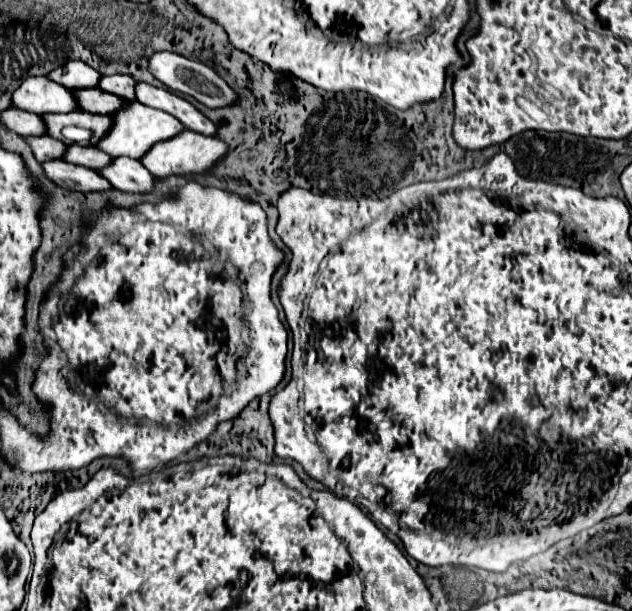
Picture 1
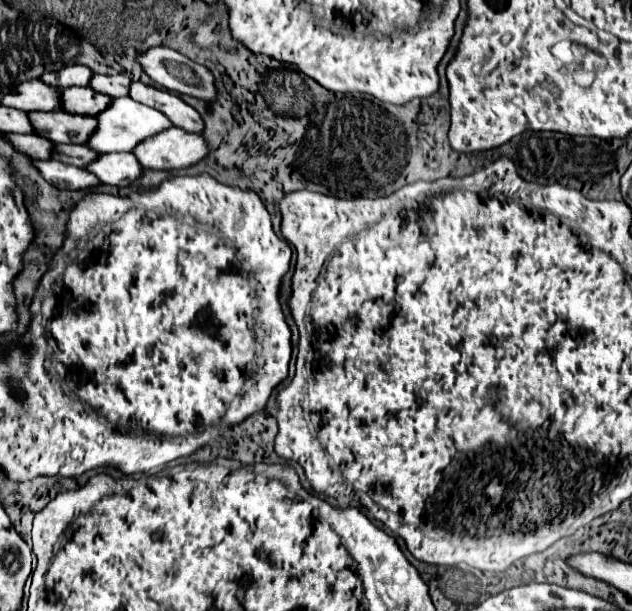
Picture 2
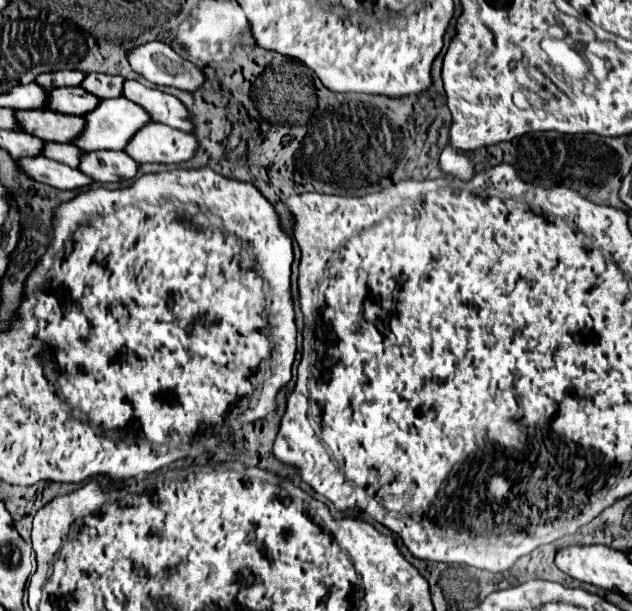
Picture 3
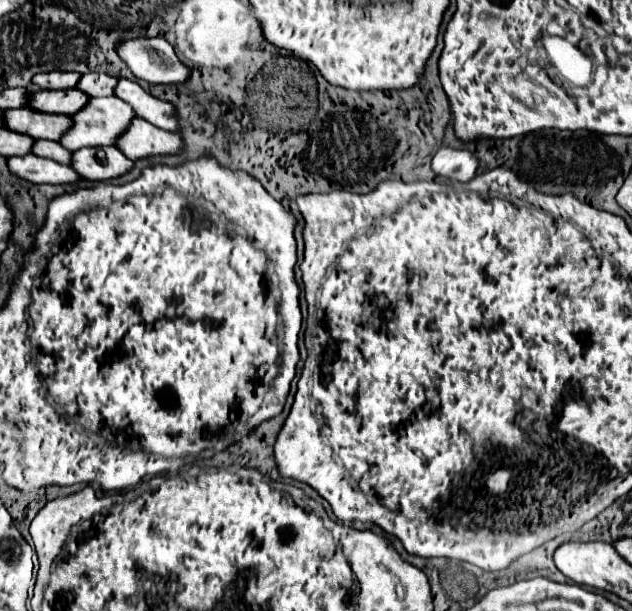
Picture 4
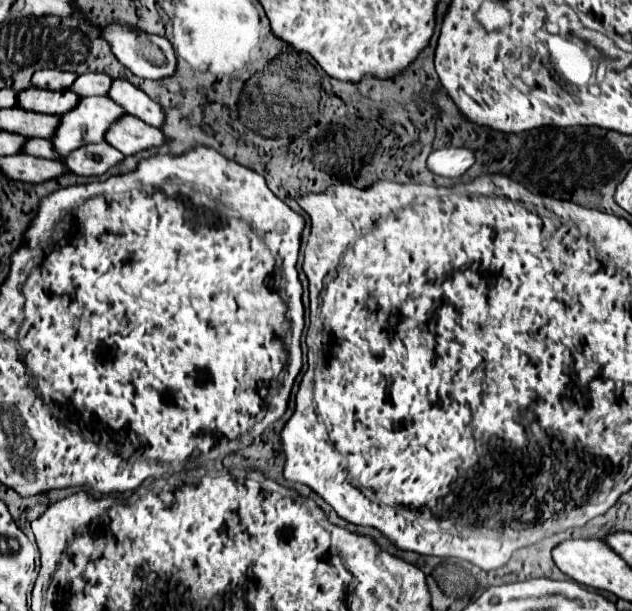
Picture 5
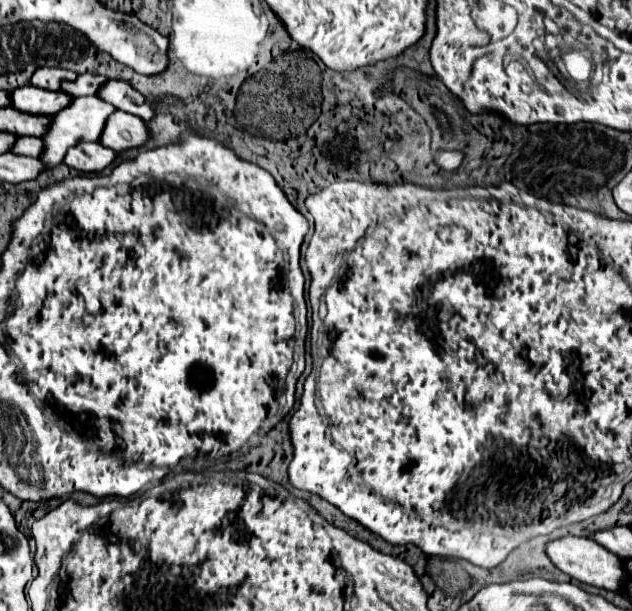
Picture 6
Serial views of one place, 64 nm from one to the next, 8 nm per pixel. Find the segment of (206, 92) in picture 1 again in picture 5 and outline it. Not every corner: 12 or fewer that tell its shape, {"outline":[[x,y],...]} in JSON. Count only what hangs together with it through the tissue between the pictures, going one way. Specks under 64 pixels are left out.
{"outline":[[110,24],[102,36],[132,74],[176,74],[166,38]]}

